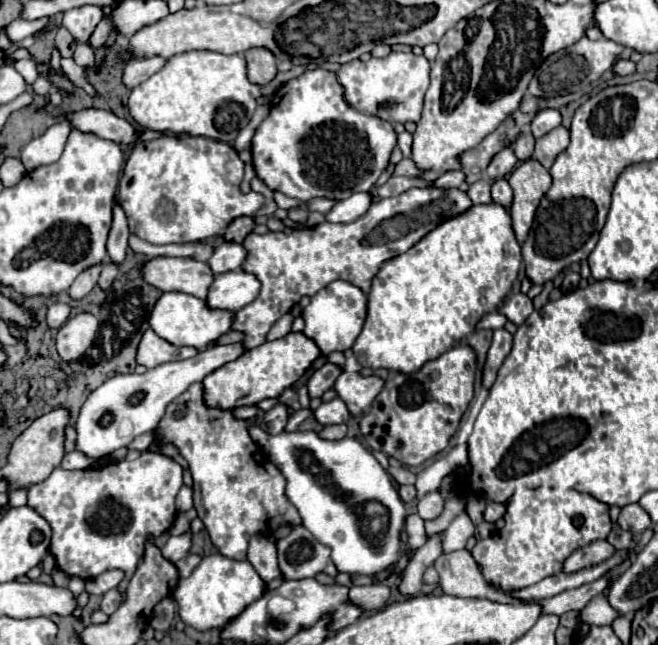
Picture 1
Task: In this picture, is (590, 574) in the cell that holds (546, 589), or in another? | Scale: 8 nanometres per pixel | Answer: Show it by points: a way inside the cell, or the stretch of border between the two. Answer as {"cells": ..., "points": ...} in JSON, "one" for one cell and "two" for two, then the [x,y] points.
{"cells":"one","points":[[568,582]]}

